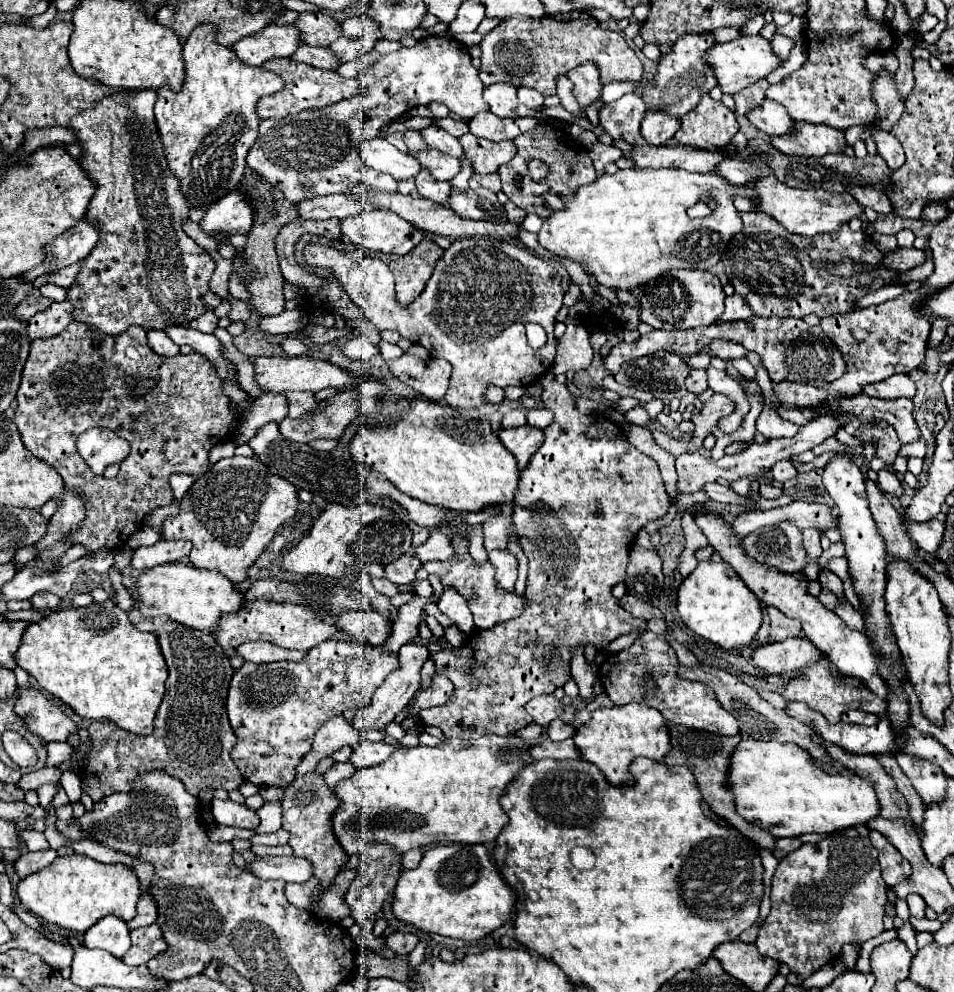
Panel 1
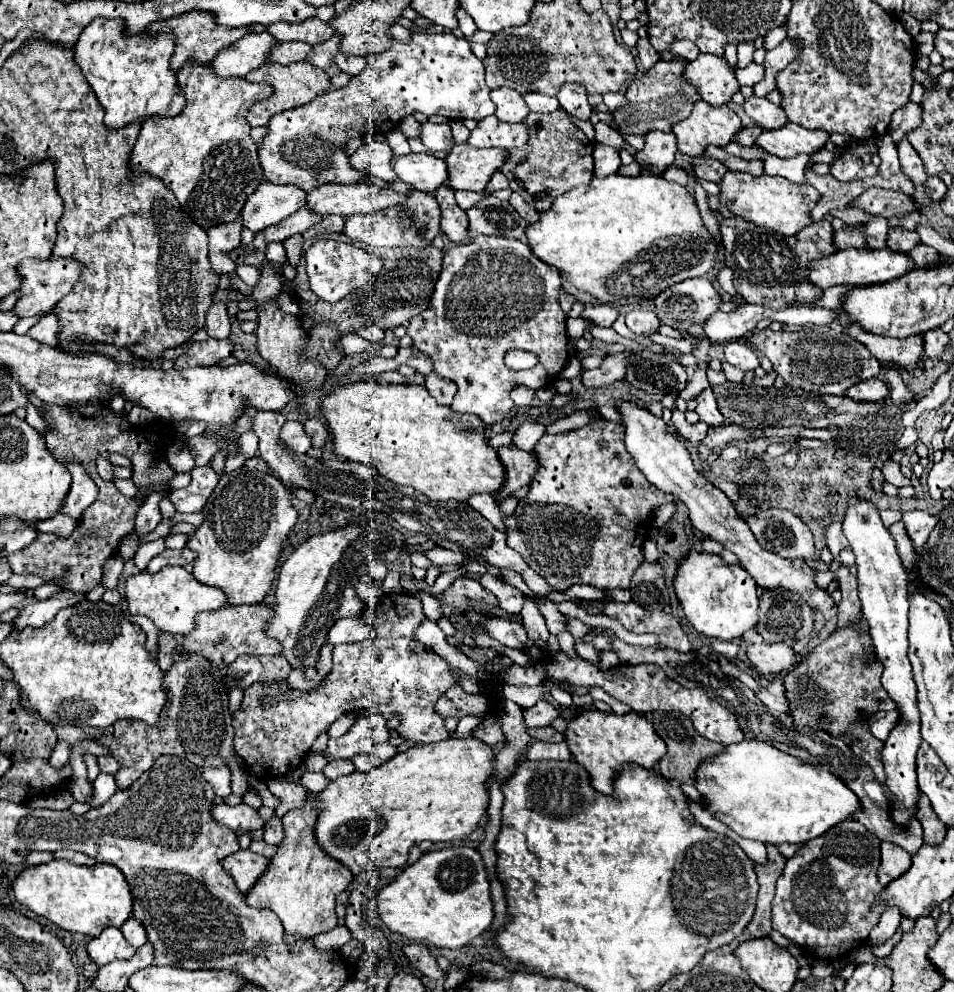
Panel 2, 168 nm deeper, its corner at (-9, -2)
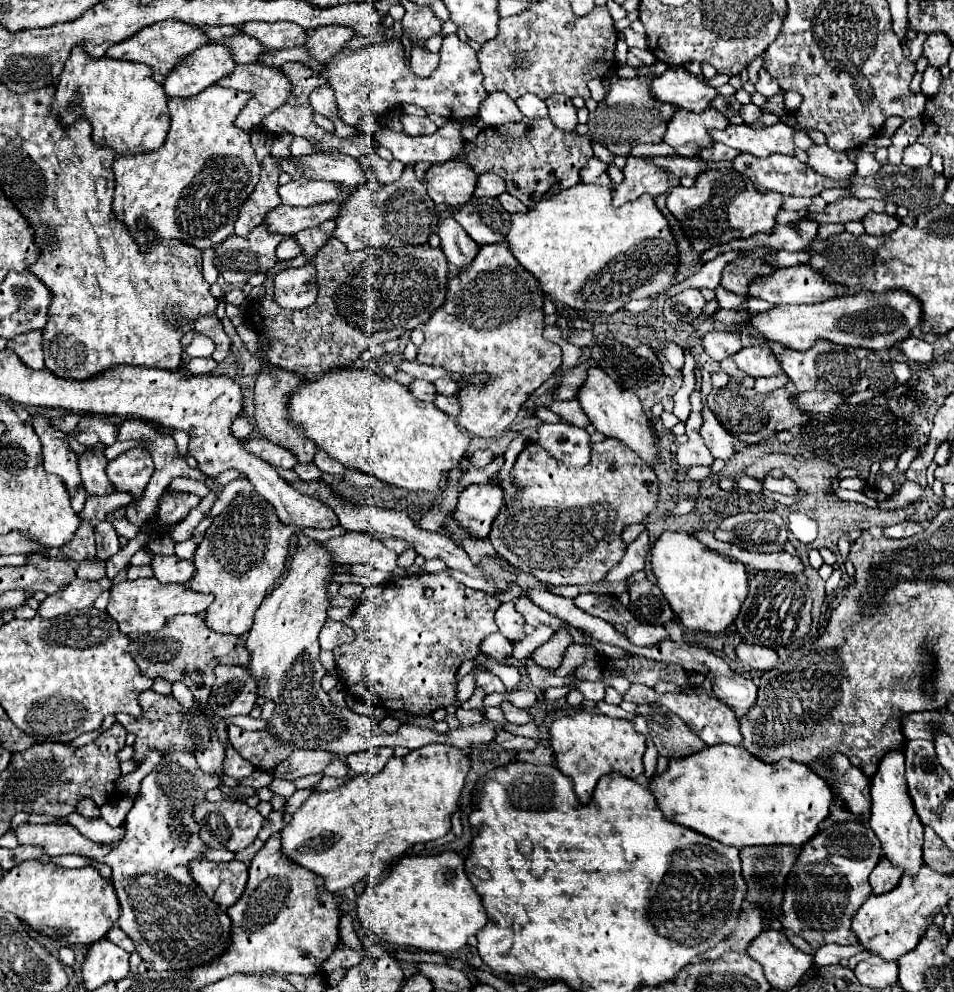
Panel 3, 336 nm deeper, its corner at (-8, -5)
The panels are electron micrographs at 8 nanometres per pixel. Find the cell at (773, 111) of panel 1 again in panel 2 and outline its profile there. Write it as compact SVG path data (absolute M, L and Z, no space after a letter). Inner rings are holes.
M750 96L746 102L744 102L744 110L746 114L756 122L760 124L762 128L766 130L774 130L774 128L782 128L788 120L786 120L786 114L782 112L780 106L768 102L766 98L758 98L758 96Z

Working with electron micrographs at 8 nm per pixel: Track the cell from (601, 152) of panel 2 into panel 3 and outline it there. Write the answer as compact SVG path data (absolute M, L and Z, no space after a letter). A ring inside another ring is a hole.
M591 157L587 165L581 169L581 183L593 183L593 185L605 185L611 187L611 179L607 175L607 163L599 161L597 157Z

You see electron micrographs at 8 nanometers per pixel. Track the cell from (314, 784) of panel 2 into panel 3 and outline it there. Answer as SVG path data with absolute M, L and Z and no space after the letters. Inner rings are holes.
M273 779L273 783L269 787L275 793L279 793L281 797L291 797L297 791L297 787L293 785L293 781L287 781L287 779Z

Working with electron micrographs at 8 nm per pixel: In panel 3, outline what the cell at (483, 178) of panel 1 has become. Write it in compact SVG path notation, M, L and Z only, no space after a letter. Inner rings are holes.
M483 173L477 181L475 197L499 197L505 191L505 181L495 173Z

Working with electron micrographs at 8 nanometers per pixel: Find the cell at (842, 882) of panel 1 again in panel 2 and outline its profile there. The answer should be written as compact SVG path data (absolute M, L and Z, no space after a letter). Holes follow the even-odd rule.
M844 820L822 836L802 844L794 858L790 858L776 884L776 896L772 900L772 926L790 942L808 948L818 958L840 956L868 940L870 930L878 924L886 904L872 908L876 896L884 890L876 872L880 866L880 840L864 824L856 820Z

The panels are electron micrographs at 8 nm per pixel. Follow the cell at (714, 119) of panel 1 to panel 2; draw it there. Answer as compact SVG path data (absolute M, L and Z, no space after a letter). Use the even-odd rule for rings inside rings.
M700 100L686 120L674 124L672 134L678 140L680 154L698 156L710 144L724 148L740 128L742 122L734 110L728 106L710 106Z

